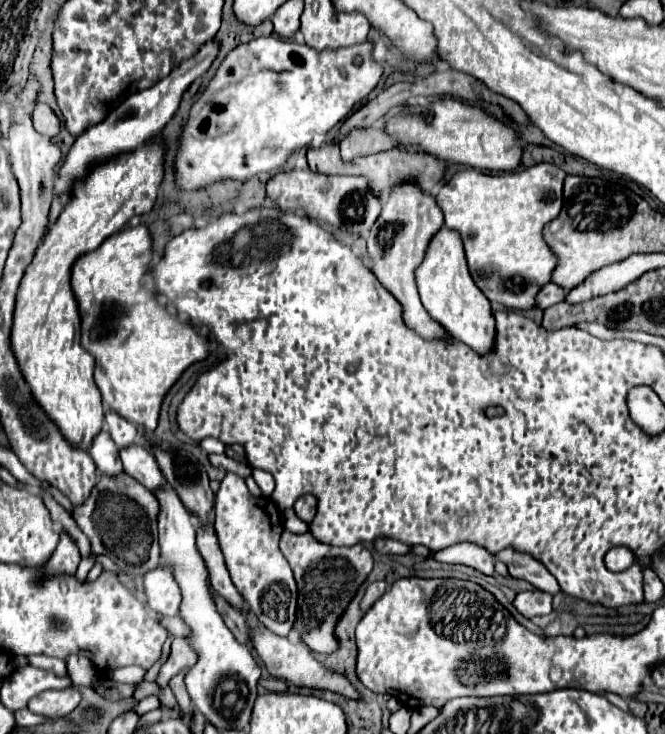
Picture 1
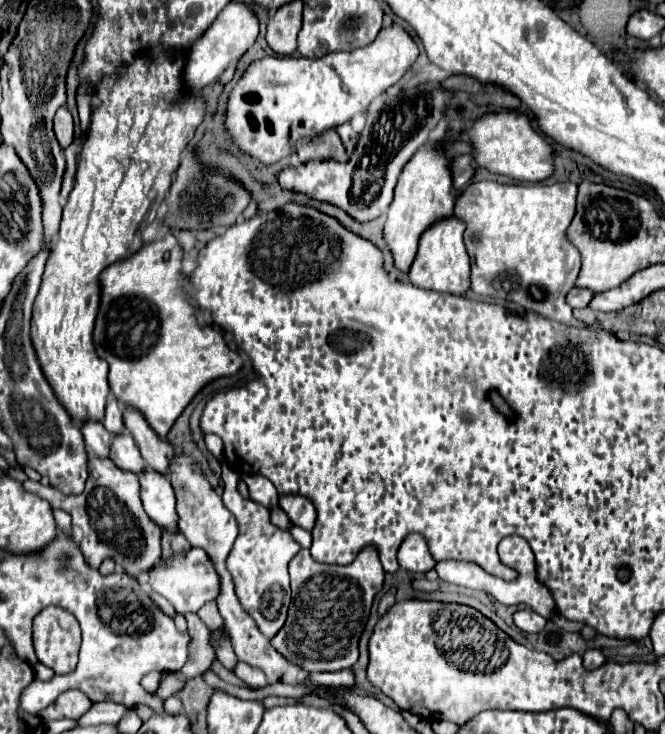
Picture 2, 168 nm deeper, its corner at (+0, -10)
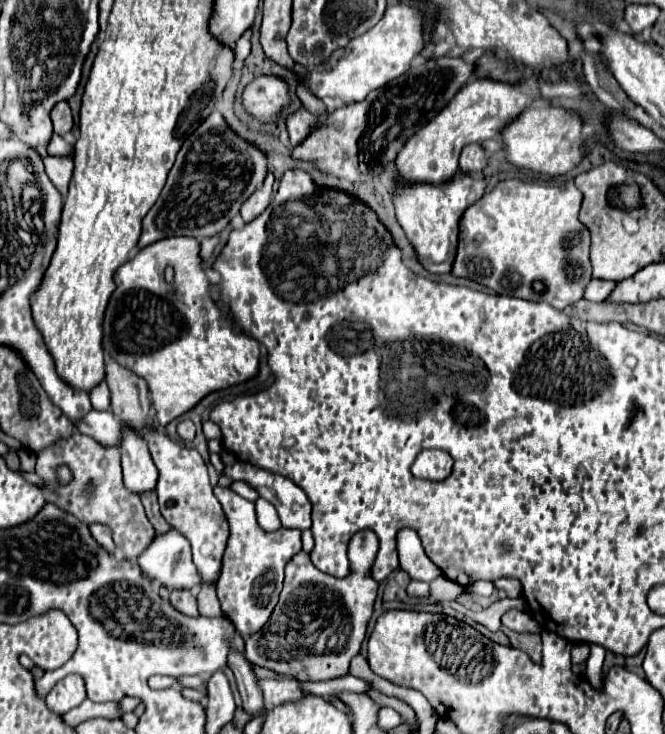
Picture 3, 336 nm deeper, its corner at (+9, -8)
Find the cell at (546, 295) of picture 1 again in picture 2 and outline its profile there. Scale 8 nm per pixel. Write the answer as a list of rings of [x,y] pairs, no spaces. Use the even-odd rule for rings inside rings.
[[[572,288],[568,294],[566,294],[566,302],[570,308],[586,308],[588,302],[592,300],[594,292],[586,290],[586,288]]]

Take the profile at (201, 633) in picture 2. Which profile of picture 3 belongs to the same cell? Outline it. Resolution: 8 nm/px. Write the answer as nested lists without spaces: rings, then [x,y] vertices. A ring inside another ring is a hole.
[[[171,590],[169,598],[171,598],[171,602],[173,602],[173,606],[177,610],[183,610],[189,616],[197,616],[199,614],[197,598],[195,598],[195,594],[191,590]]]

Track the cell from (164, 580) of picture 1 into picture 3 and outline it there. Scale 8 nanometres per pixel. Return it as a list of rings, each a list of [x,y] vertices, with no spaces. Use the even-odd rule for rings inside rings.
[[[175,528],[157,534],[153,542],[139,556],[141,570],[167,588],[195,588],[201,578],[191,560],[191,546],[187,538]]]

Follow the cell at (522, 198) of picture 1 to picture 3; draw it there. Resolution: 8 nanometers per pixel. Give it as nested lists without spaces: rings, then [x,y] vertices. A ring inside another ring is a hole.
[[[509,178],[499,182],[489,194],[469,206],[461,218],[459,248],[453,262],[453,274],[471,278],[497,294],[525,298],[533,302],[549,302],[553,308],[563,310],[583,298],[587,284],[591,282],[589,246],[591,234],[579,220],[579,208],[583,194],[575,184],[545,186],[537,182],[523,182]]]

